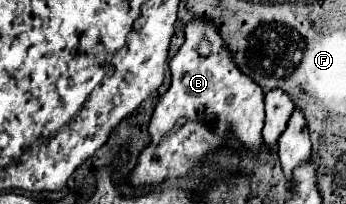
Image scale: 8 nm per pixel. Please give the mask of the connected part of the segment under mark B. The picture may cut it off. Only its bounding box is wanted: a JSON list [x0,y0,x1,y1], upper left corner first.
[129,17,265,185]

